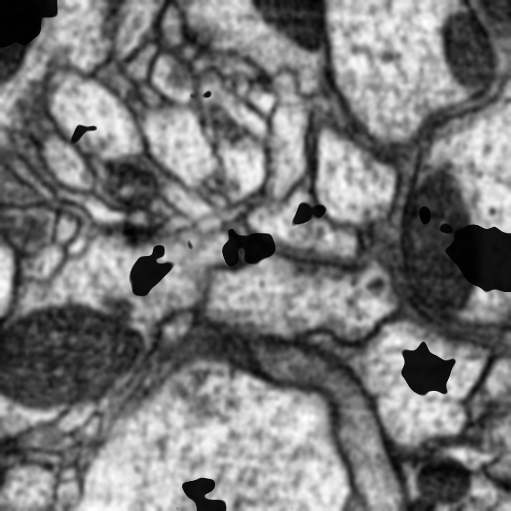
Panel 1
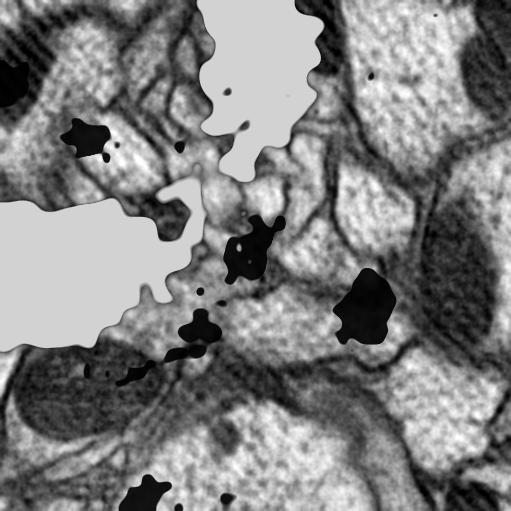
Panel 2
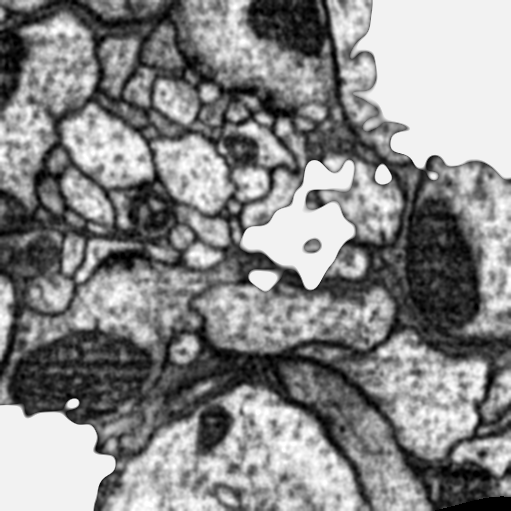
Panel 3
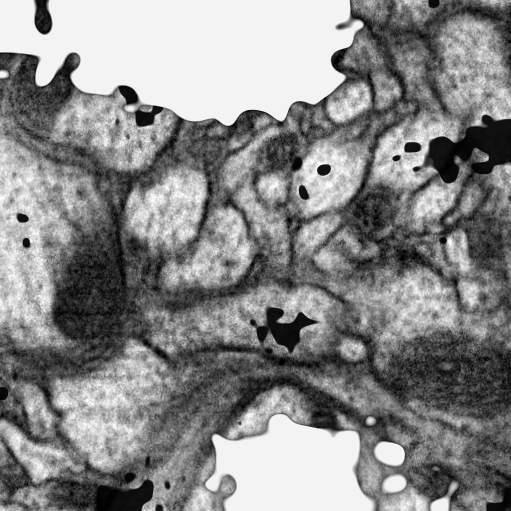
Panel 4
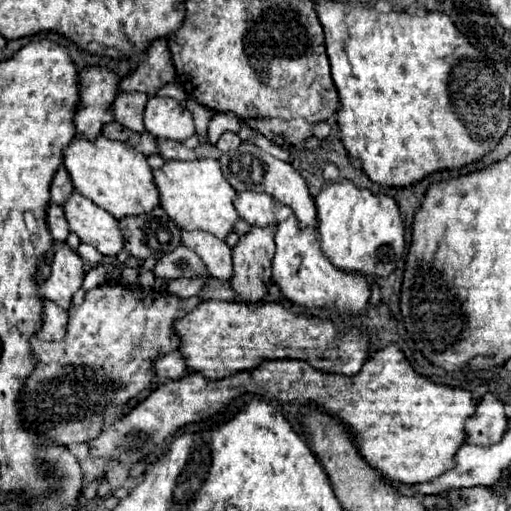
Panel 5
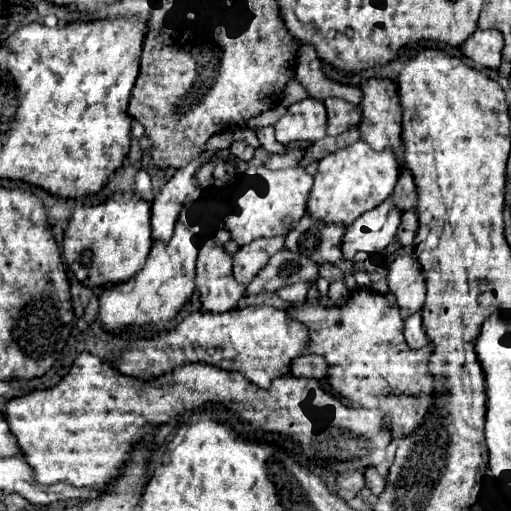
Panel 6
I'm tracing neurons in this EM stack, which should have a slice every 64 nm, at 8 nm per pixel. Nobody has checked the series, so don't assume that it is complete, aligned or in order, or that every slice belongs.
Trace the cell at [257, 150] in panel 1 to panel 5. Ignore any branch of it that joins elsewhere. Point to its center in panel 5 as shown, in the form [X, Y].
[256, 208]

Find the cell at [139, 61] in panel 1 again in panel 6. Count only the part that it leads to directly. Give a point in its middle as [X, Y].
[341, 116]

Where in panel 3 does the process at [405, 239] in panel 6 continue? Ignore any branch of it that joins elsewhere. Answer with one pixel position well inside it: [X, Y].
[49, 191]

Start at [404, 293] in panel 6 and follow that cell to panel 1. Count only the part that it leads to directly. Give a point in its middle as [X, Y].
[69, 227]

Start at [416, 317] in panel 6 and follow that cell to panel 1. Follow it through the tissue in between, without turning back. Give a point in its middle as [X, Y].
[41, 265]

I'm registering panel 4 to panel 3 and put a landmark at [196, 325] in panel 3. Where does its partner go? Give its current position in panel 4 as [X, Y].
[336, 324]

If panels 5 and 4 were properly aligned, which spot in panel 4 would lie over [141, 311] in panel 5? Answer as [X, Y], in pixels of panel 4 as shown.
[383, 294]

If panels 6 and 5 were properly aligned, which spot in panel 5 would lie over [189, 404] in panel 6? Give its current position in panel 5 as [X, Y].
[284, 402]

